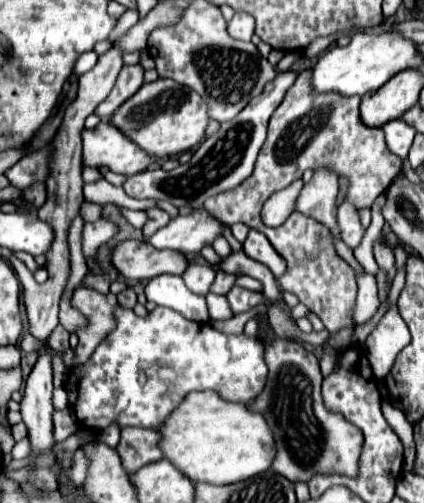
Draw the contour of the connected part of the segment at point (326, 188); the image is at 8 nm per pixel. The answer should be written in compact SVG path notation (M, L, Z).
M319 168L315 170L309 184L299 194L297 210L305 216L311 216L325 224L331 234L339 240L339 224L337 224L337 182L339 176L331 168Z

